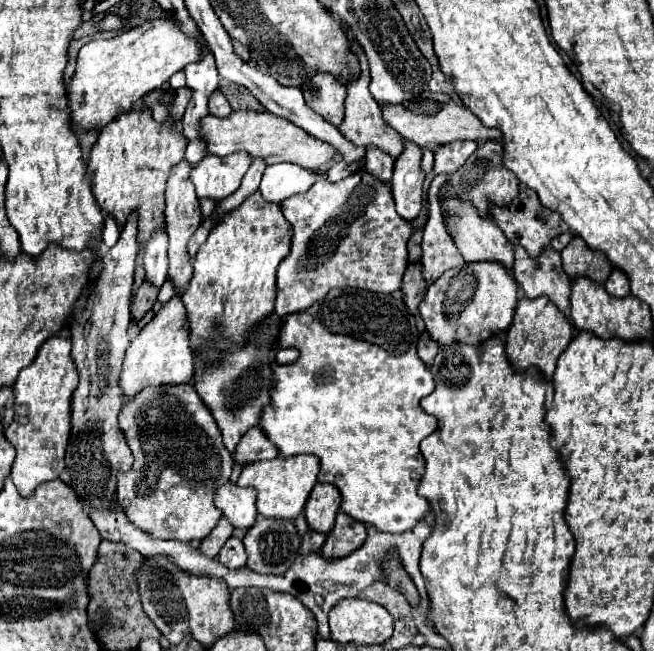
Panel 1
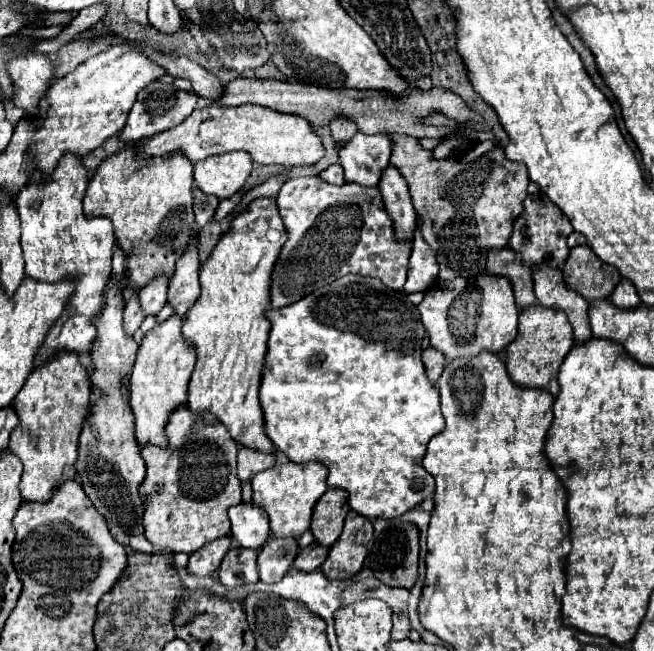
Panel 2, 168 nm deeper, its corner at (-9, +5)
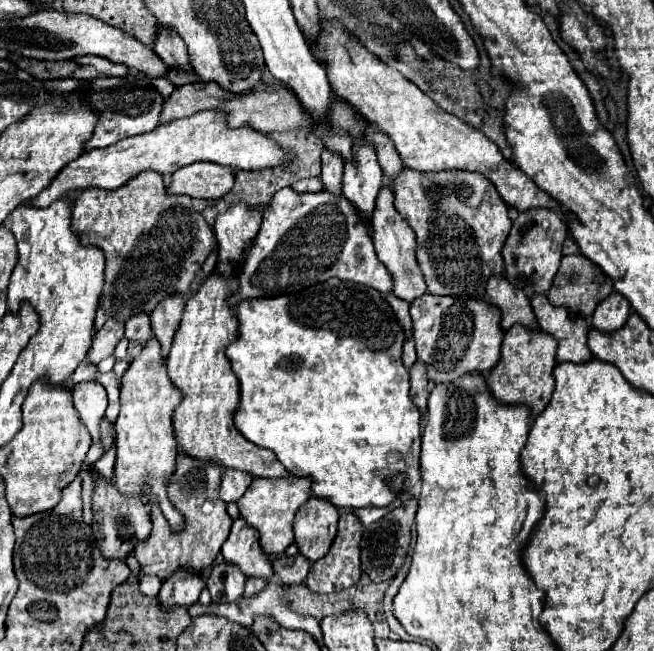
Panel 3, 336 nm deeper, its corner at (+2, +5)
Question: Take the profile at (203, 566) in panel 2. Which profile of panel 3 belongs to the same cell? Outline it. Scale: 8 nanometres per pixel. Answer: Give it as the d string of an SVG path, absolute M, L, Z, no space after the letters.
M176 570L172 578L166 578L160 588L160 602L164 606L190 606L198 600L204 588L204 578L196 570Z

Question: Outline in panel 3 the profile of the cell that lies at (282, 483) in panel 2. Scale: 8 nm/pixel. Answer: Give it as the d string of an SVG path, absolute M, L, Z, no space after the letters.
M254 478L252 486L244 492L244 498L240 498L238 508L240 516L254 526L260 532L260 546L264 554L282 554L292 542L294 542L294 530L292 522L298 512L298 508L312 496L310 492L310 478Z

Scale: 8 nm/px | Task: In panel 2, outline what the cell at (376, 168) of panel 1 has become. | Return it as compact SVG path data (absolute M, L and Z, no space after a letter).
M389 166L387 174L383 174L383 182L379 182L379 190L381 190L385 210L389 218L393 220L395 238L399 242L413 240L417 214L415 214L415 208L411 206L407 182L403 182L403 176L399 174L399 170Z

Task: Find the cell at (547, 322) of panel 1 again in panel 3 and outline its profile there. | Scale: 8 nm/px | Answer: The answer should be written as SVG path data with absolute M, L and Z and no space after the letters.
M514 324L502 342L502 354L498 364L488 372L490 392L504 404L526 404L532 408L532 418L540 414L554 392L552 370L556 366L556 338L540 328L524 328Z

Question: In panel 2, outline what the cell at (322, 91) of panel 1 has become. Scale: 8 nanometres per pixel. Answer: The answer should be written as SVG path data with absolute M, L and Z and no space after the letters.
M335 118L335 122L331 122L329 128L331 128L331 136L333 136L337 148L343 146L345 142L349 142L357 134L357 130L355 130L355 126L351 126L351 122L339 122L337 118Z

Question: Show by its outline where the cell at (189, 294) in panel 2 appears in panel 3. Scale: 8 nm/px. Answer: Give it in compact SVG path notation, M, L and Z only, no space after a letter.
M172 294L172 296L164 298L164 302L160 302L160 306L156 306L156 310L150 314L152 330L154 330L156 340L162 346L164 358L170 352L172 338L180 326L180 320L182 320L182 312L184 312L184 296Z

